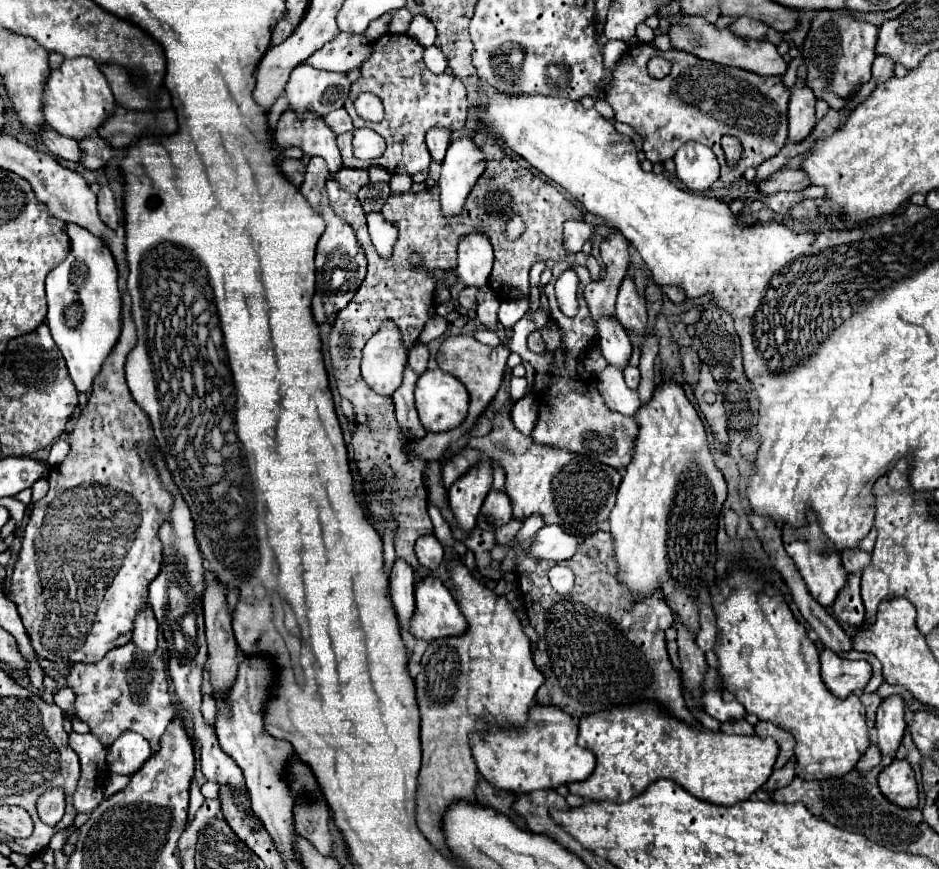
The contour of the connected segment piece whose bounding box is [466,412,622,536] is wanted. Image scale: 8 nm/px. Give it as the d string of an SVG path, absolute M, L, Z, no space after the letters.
M498 412L498 416L494 418L494 430L490 434L486 434L482 438L468 438L466 446L482 450L482 454L486 454L488 458L502 464L502 468L506 470L506 488L504 490L512 502L512 516L516 520L526 520L532 514L540 514L546 524L556 524L576 536L592 536L608 520L608 514L614 506L616 490L618 490L618 484L622 478L618 474L618 470L614 470L612 466L606 466L590 456L562 452L558 448L546 448L546 446L532 442L530 436L524 436L514 428L514 424L506 412Z

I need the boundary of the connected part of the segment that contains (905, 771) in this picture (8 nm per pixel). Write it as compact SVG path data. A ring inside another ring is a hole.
M896 758L886 766L878 776L878 786L890 802L898 802L900 806L918 806L918 786L908 760Z

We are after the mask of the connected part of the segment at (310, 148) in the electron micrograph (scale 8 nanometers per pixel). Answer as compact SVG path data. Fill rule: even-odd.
M286 110L278 120L274 140L280 148L296 146L308 156L324 158L330 174L336 174L342 168L340 152L336 148L336 134L320 116L306 114L306 118L298 120L292 110Z

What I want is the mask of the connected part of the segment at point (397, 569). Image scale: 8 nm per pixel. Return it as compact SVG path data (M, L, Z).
M400 558L396 560L392 572L390 572L390 600L396 612L396 618L402 626L406 626L416 610L414 600L414 570L406 566Z

